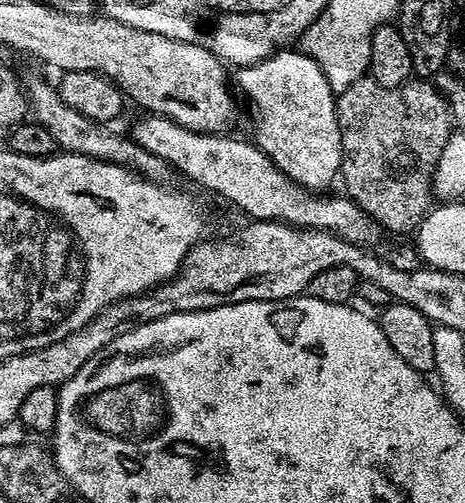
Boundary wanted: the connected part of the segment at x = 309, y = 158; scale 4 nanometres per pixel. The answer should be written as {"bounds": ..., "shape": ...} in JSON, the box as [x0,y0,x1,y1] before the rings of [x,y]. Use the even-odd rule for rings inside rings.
{"bounds":[234,50,344,193],"shape":[[[303,50],[273,52],[262,62],[245,64],[234,72],[234,88],[248,99],[254,143],[301,188],[323,193],[344,164],[342,134],[336,117],[336,96],[316,62]]]}

